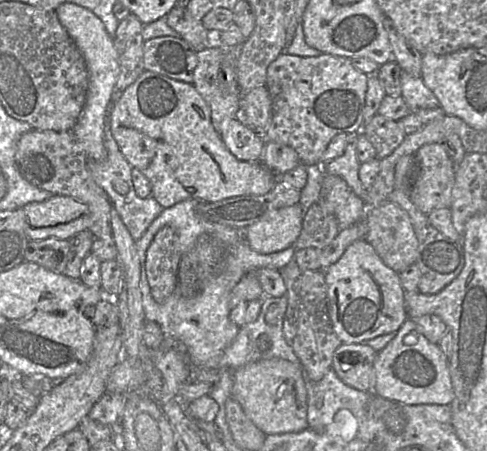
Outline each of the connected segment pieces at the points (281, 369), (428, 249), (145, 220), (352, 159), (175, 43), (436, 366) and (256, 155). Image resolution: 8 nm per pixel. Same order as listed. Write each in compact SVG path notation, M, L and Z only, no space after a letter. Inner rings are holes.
M282 358L261 359L235 369L232 381L232 399L241 405L246 416L265 435L297 433L307 427L307 389L300 365Z
M393 189L386 201L396 203L409 215L416 238L418 240L415 264L420 270L418 290L425 295L436 294L451 283L464 267L464 251L462 241L454 241L438 231L429 221L428 215L421 213L410 200L409 193Z
M109 116L106 118L104 128L104 144L107 149L107 158L100 162L87 158L87 167L95 183L109 196L122 222L136 242L143 236L147 228L161 214L164 208L152 196L140 198L136 194L131 178L133 167L122 154L112 136L109 125Z
M350 141L341 156L321 166L323 173L341 177L356 196L363 198L366 189L358 176L360 163L356 156L356 141Z
M172 36L153 38L144 42L143 50L145 70L194 84L197 51L184 39Z
M407 319L395 337L377 353L373 393L402 404L449 405L454 399L448 359L438 344L429 342L412 319Z
M236 117L222 121L220 136L229 151L239 160L262 161L264 135L252 131Z

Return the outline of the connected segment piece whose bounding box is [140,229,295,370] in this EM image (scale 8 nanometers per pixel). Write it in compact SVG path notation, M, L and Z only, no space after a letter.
M239 229L242 233L242 239L240 243L232 246L225 246L226 249L229 251L229 264L226 268L223 268L223 264L220 263L219 272L214 274L212 277L206 277L208 280L204 282L204 288L201 293L190 299L177 299L178 293L177 289L176 292L170 296L165 302L157 303L152 294L149 282L147 277L140 277L140 289L142 294L142 305L144 309L144 313L146 315L147 321L155 322L161 328L163 334L166 337L173 338L185 346L185 351L188 354L189 360L194 365L193 368L204 368L204 369L211 369L215 370L218 369L220 361L224 355L226 348L233 342L235 339L238 327L231 321L230 319L230 306L229 300L232 294L233 289L235 288L236 284L240 281L240 279L248 272L254 271L257 268L272 268L272 269L282 269L286 266L294 256L295 248L290 246L282 251L274 252L271 254L260 254L255 252L250 248L247 241L245 240L245 236L243 231L245 229Z

